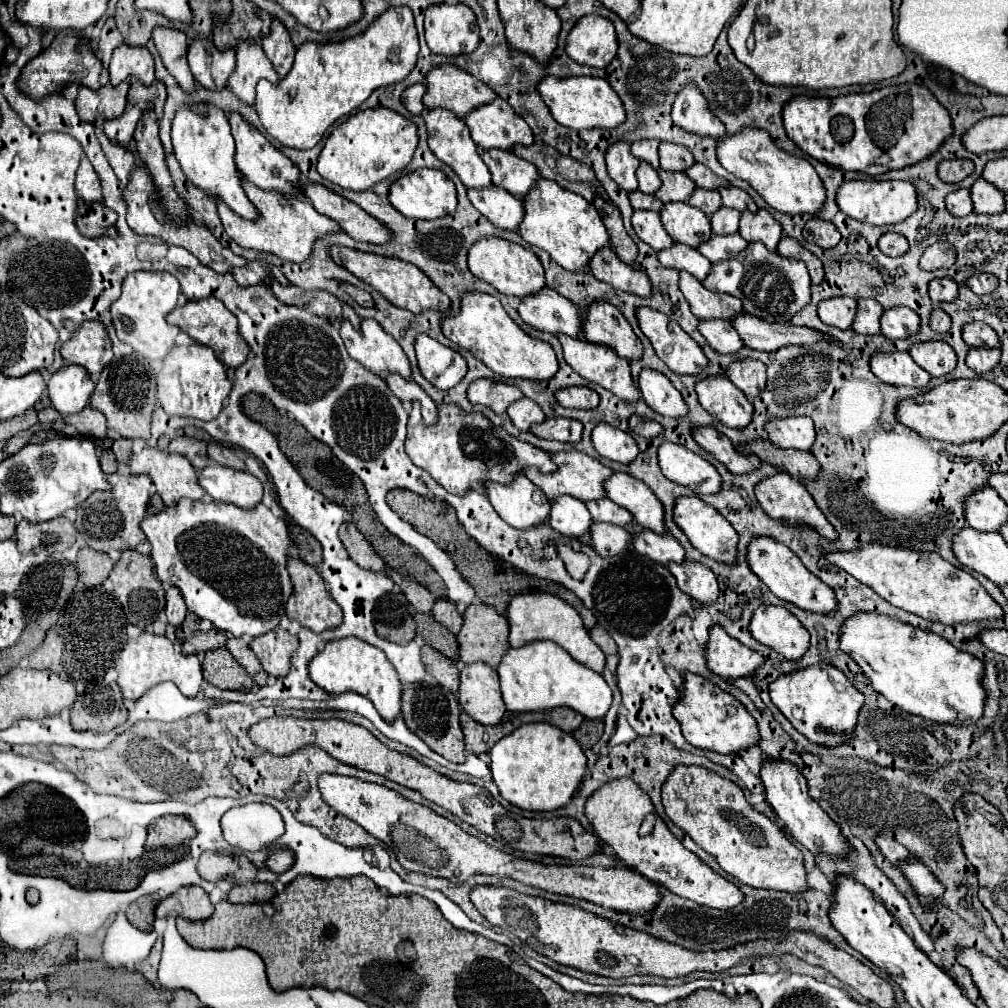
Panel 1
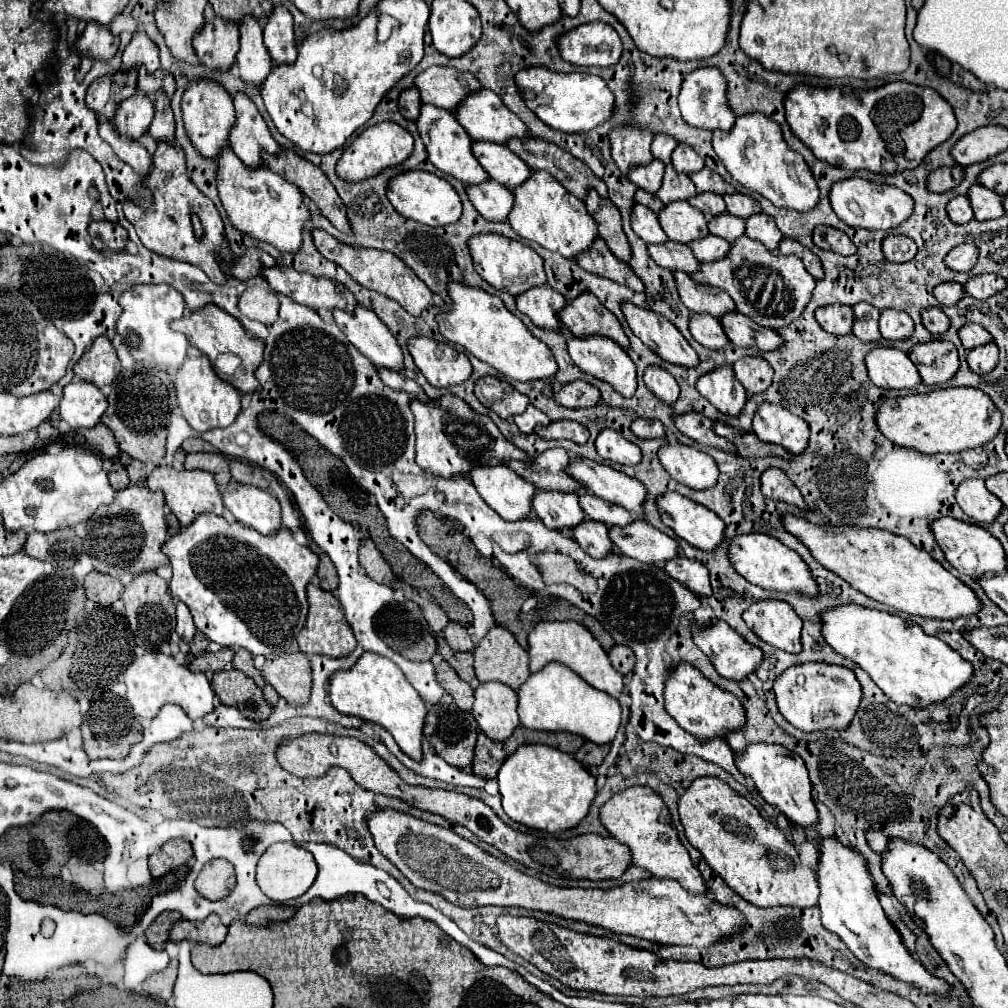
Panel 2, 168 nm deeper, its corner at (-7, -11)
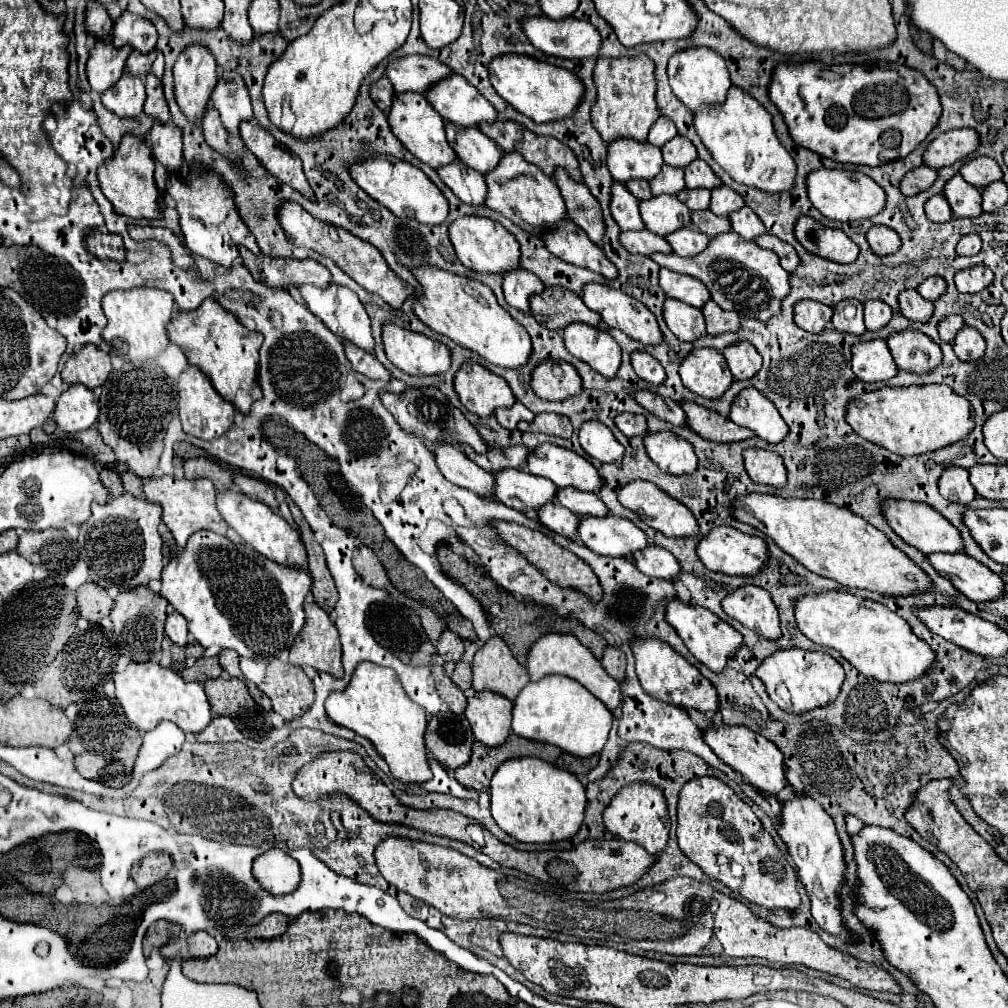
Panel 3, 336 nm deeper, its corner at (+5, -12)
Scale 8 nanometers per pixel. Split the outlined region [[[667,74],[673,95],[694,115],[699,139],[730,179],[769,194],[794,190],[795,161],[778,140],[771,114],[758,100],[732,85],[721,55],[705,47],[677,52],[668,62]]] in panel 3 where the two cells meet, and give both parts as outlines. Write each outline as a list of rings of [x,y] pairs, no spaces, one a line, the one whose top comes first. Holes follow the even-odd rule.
[[[705,47],[677,52],[667,65],[668,83],[673,95],[693,114],[702,107],[721,105],[732,85],[724,58]]]
[[[731,85],[721,105],[696,110],[694,127],[713,160],[738,184],[769,194],[794,190],[796,165],[792,154],[778,140],[772,116],[747,92]]]

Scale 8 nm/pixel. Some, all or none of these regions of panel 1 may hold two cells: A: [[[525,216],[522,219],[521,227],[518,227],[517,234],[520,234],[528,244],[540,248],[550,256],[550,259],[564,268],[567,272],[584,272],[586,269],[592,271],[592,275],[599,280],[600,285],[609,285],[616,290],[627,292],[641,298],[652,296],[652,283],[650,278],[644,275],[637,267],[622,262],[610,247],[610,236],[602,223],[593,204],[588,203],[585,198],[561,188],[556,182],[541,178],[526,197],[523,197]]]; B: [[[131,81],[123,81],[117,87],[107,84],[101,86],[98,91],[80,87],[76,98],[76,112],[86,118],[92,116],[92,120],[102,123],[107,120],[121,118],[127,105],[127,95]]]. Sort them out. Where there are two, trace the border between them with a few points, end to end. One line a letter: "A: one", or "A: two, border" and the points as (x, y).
A: two, border (609, 246), (603, 247), (592, 258), (589, 262), (589, 268)
B: one

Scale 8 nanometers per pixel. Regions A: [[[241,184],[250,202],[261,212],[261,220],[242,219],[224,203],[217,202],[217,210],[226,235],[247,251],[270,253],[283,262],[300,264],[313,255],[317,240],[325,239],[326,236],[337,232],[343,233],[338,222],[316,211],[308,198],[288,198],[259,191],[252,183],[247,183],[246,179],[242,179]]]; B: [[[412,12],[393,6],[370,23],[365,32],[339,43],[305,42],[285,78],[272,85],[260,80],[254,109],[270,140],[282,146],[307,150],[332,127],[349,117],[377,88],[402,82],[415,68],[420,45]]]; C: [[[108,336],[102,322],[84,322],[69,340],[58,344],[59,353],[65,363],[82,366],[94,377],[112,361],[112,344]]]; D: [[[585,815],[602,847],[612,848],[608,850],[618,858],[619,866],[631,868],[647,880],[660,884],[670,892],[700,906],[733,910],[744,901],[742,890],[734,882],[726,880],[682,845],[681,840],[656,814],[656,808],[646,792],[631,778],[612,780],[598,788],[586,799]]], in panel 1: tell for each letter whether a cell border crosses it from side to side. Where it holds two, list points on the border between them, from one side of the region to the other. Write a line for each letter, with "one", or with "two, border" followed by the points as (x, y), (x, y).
A: one
B: one
C: one
D: one

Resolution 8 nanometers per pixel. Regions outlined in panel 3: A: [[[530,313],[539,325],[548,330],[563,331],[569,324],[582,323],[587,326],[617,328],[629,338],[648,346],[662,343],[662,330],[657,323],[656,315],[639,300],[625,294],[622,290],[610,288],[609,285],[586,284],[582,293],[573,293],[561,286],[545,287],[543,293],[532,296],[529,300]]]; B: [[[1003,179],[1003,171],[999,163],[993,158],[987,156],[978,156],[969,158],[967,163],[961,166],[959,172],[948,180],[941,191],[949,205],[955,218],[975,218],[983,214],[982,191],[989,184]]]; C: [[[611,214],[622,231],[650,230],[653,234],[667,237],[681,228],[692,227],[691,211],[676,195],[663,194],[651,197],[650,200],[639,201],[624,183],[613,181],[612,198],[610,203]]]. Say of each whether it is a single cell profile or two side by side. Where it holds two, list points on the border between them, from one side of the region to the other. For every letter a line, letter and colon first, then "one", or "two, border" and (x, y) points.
A: two, border (581, 294), (582, 301), (600, 316), (603, 323)
B: two, border (958, 172), (968, 183), (981, 191)
C: two, border (640, 201), (639, 214), (646, 228)

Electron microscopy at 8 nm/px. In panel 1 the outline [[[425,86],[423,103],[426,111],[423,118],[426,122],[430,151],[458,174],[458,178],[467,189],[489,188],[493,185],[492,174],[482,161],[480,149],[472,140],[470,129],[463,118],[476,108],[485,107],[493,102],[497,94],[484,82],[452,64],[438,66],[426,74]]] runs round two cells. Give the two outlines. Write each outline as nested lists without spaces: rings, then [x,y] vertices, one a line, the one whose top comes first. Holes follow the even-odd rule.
[[[452,64],[438,66],[426,74],[425,86],[426,94],[423,96],[423,103],[427,111],[448,111],[451,115],[462,119],[476,108],[485,107],[497,98],[497,94],[488,85]]]
[[[426,110],[423,118],[426,122],[430,151],[436,155],[438,160],[441,160],[443,164],[448,164],[458,174],[458,178],[462,180],[462,184],[467,189],[489,188],[493,185],[490,169],[482,161],[479,154],[480,149],[472,140],[470,129],[467,128],[462,118],[443,110]]]

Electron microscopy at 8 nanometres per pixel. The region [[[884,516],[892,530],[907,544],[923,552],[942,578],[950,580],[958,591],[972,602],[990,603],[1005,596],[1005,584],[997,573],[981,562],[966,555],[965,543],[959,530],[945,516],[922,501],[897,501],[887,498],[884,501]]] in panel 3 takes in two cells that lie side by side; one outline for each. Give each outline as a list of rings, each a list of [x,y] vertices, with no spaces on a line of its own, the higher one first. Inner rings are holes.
[[[887,498],[884,501],[884,516],[892,530],[907,544],[917,548],[925,555],[946,553],[965,553],[965,543],[959,530],[945,516],[922,501],[897,501]]]
[[[966,553],[930,554],[927,558],[942,578],[951,581],[959,596],[977,603],[990,603],[1005,596],[1002,578]]]

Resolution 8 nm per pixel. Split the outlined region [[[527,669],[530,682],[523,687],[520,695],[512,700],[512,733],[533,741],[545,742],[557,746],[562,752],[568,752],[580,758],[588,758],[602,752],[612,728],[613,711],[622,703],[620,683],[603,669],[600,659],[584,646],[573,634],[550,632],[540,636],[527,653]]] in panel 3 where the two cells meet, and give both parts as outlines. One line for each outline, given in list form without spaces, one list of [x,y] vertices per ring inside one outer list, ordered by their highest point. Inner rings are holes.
[[[550,632],[540,636],[527,653],[527,669],[530,681],[544,679],[548,675],[563,675],[566,678],[576,680],[578,684],[585,687],[594,699],[599,699],[610,711],[613,711],[622,703],[622,691],[620,683],[617,683],[612,676],[603,669],[600,659],[597,659],[591,650],[584,646],[573,634],[560,634]]]
[[[548,675],[530,681],[512,702],[512,733],[528,740],[553,744],[562,752],[580,758],[602,752],[614,721],[610,708],[594,699],[576,680],[563,675]]]

